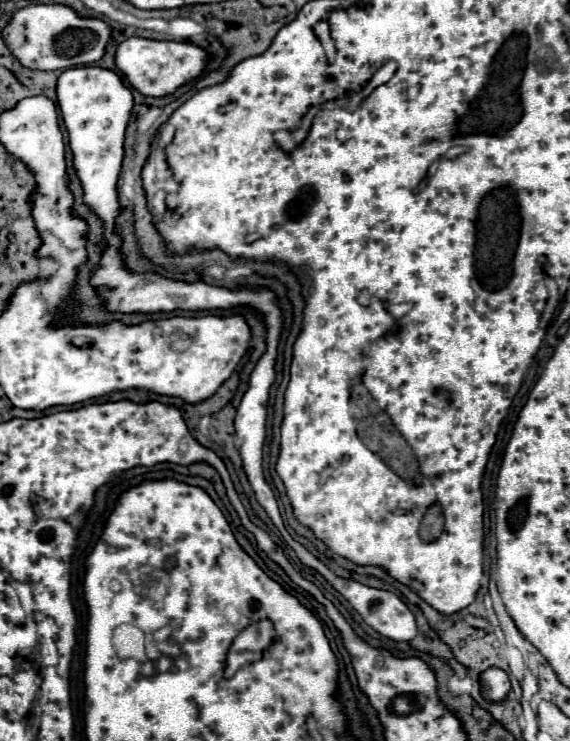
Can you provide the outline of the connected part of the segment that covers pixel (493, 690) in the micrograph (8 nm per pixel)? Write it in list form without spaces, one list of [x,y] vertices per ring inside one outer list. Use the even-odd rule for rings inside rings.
[[[488,669],[482,673],[482,681],[486,683],[486,697],[490,697],[492,701],[502,701],[508,691],[510,691],[510,679],[508,673],[502,669]]]

